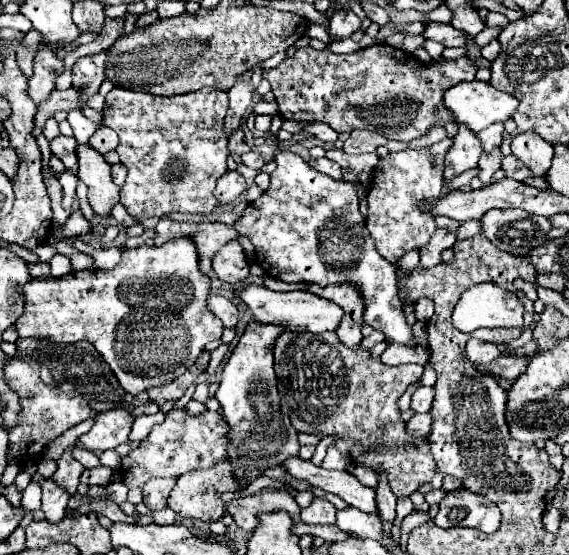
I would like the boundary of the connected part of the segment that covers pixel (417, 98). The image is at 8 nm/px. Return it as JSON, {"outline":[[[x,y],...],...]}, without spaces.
{"outline":[[[374,44],[352,54],[332,54],[328,48],[314,50],[312,46],[304,46],[296,50],[292,58],[286,58],[280,66],[266,70],[262,78],[266,78],[272,84],[272,92],[284,118],[294,118],[302,122],[326,122],[336,132],[352,132],[356,128],[364,128],[382,134],[386,140],[412,142],[424,136],[430,128],[446,126],[454,120],[450,112],[446,112],[442,96],[446,88],[452,88],[458,82],[474,80],[476,70],[476,62],[468,56],[456,60],[442,60],[438,64],[424,64],[410,52],[396,50],[388,44]]]}

